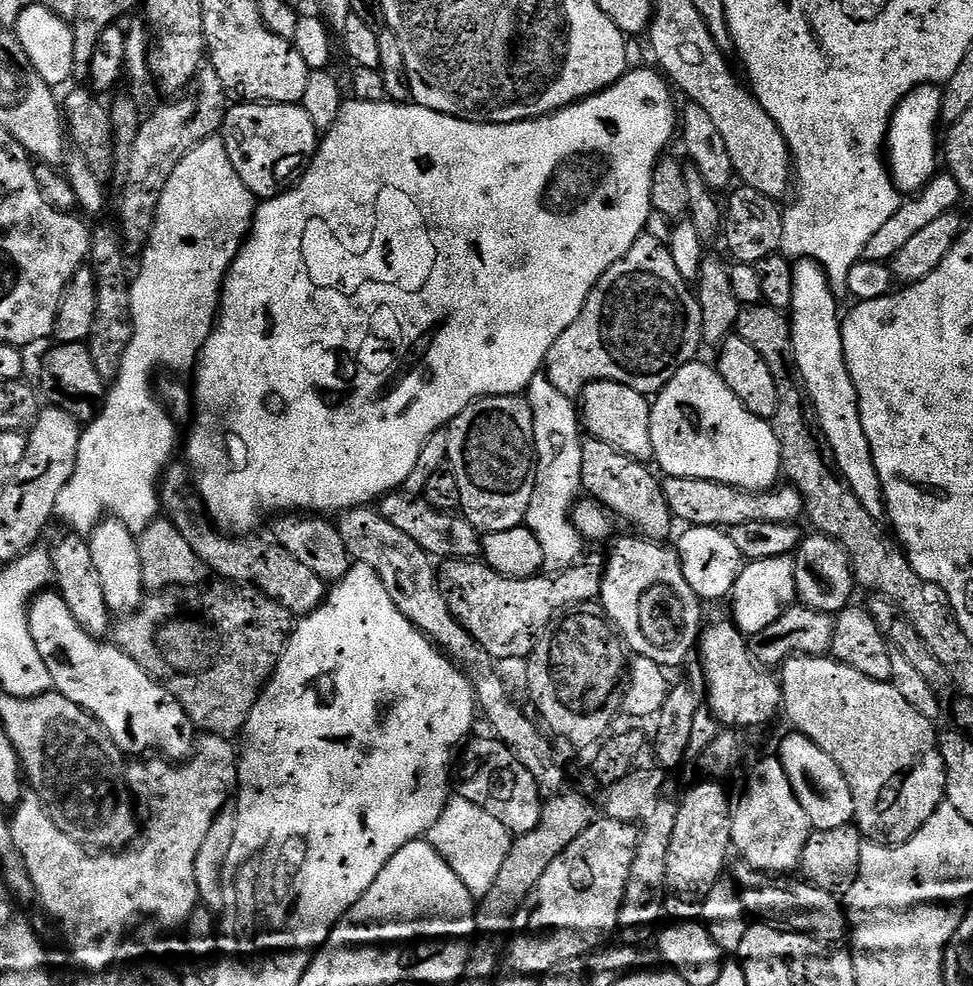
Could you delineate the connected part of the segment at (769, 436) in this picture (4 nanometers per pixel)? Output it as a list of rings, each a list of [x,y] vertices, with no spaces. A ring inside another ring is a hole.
[[[693,362],[682,366],[682,370],[678,370],[678,374],[674,374],[674,378],[670,378],[668,385],[651,401],[650,442],[654,442],[654,460],[655,463],[660,463],[661,469],[659,468],[659,471],[663,473],[665,477],[677,476],[678,478],[709,480],[710,482],[729,484],[735,488],[742,488],[746,492],[767,492],[775,489],[778,484],[776,479],[781,479],[782,476],[782,461],[780,459],[778,438],[776,437],[775,430],[772,429],[771,423],[762,418],[758,418],[754,414],[750,414],[750,410],[746,410],[746,406],[742,406],[742,402],[738,402],[738,398],[734,398],[734,390],[730,390],[730,386],[726,386],[726,382],[722,382],[720,373],[716,371],[711,363],[700,363],[701,362]]]

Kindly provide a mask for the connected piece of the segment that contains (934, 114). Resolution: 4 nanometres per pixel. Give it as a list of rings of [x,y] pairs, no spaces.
[[[925,86],[911,92],[892,116],[886,141],[886,163],[892,174],[892,181],[904,194],[920,194],[937,175],[938,140],[936,127],[942,124],[944,97],[936,86]]]

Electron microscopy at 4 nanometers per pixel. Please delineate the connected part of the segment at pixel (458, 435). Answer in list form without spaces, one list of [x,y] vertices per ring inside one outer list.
[[[523,395],[519,396],[485,396],[482,400],[476,400],[468,407],[465,412],[458,414],[458,418],[452,421],[447,429],[448,433],[448,464],[450,470],[454,474],[454,478],[458,478],[458,491],[462,493],[460,499],[459,511],[471,522],[481,534],[497,532],[498,530],[514,530],[521,527],[527,521],[528,507],[530,506],[530,498],[534,494],[534,486],[536,485],[536,443],[534,442],[534,418],[532,411],[528,405],[527,399]]]

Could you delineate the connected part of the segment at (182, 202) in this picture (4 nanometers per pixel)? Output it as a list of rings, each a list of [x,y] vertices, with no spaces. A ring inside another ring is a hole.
[[[223,139],[202,141],[174,166],[170,182],[166,182],[160,192],[152,237],[139,257],[140,273],[137,276],[135,273],[132,280],[132,337],[122,358],[122,370],[108,389],[99,418],[81,431],[74,474],[62,494],[58,494],[56,516],[64,519],[72,527],[69,529],[73,533],[91,533],[107,514],[121,520],[134,534],[139,534],[145,532],[161,515],[159,486],[162,473],[174,460],[172,455],[176,452],[178,424],[158,399],[154,384],[152,388],[152,375],[156,368],[195,369],[200,351],[206,346],[220,315],[224,279],[244,241],[248,239],[257,207],[257,197],[253,196],[242,178],[238,178],[238,170],[230,166]]]

